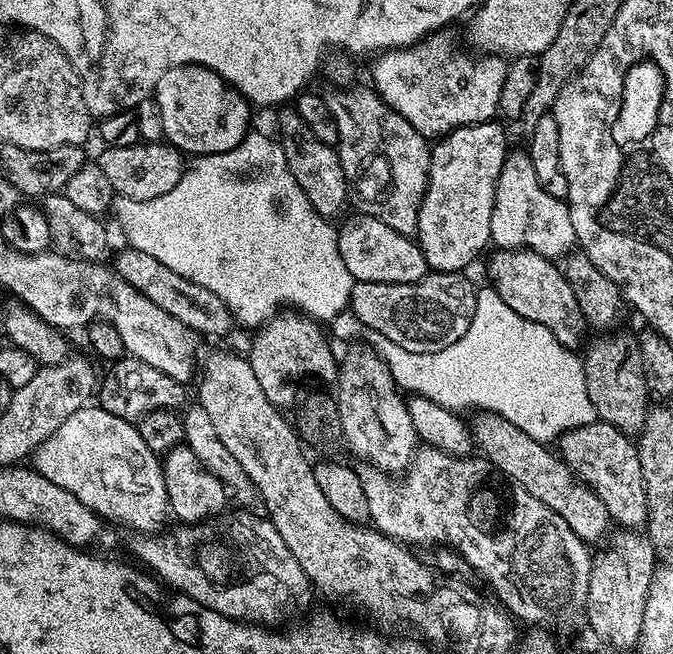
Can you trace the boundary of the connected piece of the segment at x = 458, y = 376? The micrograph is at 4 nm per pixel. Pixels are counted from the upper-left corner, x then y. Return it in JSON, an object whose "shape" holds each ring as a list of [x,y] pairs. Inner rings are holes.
{"shape":[[[491,286],[481,287],[477,291],[476,309],[469,329],[458,342],[444,350],[414,354],[379,335],[374,341],[374,350],[386,362],[397,388],[408,394],[430,398],[430,402],[438,402],[438,406],[443,408],[461,410],[472,407],[472,410],[494,412],[506,418],[506,422],[514,422],[518,430],[526,430],[530,438],[545,442],[555,441],[571,428],[597,423],[598,417],[590,402],[590,394],[586,394],[583,359],[573,349],[558,342],[558,338],[550,334],[546,326],[514,314],[514,310],[502,302],[500,295]]]}

